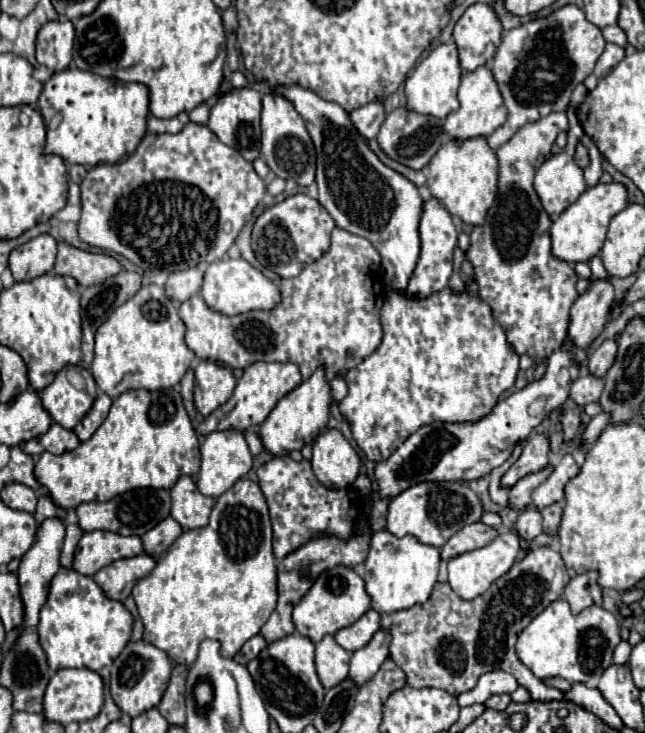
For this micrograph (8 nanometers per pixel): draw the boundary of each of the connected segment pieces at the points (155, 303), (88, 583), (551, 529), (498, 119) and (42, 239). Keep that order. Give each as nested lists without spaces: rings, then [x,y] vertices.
[[[147,285],[139,293],[115,309],[115,313],[99,327],[95,335],[95,359],[91,373],[97,387],[111,399],[131,389],[165,391],[179,385],[181,377],[193,361],[193,351],[183,341],[185,325],[165,297],[163,287]]]
[[[61,567],[49,587],[47,603],[39,613],[39,643],[47,655],[51,671],[109,667],[125,649],[131,637],[133,617],[119,601],[103,595],[99,585],[73,569]]]
[[[553,503],[553,505],[545,507],[541,511],[541,515],[543,515],[543,531],[555,535],[557,533],[557,527],[559,527],[559,521],[561,521],[561,515],[563,515],[561,503]]]
[[[487,65],[479,67],[473,73],[467,73],[461,77],[461,87],[459,87],[459,103],[461,107],[447,115],[447,119],[443,121],[443,131],[449,135],[449,139],[455,141],[463,141],[463,139],[475,139],[475,137],[489,137],[491,131],[495,131],[497,127],[501,127],[507,119],[507,109],[503,105],[499,87],[491,75],[491,71],[487,69]]]
[[[39,235],[15,249],[9,257],[9,269],[15,281],[31,281],[49,273],[55,265],[57,241],[49,235]]]

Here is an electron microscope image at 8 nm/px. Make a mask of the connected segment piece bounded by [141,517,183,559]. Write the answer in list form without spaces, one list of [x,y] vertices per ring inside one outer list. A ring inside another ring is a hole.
[[[171,517],[163,519],[163,523],[159,523],[159,525],[153,527],[151,531],[147,531],[147,535],[141,537],[141,539],[143,539],[145,553],[157,559],[161,553],[165,553],[165,551],[171,547],[171,543],[173,543],[181,533],[183,533],[183,529],[181,529],[181,525],[179,525],[175,519],[171,519]]]

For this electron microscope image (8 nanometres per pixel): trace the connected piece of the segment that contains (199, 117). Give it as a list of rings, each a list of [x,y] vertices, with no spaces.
[[[201,103],[199,107],[195,107],[195,109],[189,113],[189,119],[191,119],[193,123],[207,125],[207,119],[209,119],[209,107],[207,107],[207,103]]]

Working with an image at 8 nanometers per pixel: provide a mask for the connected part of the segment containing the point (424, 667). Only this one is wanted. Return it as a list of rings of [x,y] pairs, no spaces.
[[[537,547],[537,549],[531,549],[523,561],[517,561],[483,595],[479,595],[471,601],[459,599],[447,583],[437,583],[433,587],[427,603],[381,617],[381,629],[385,629],[391,635],[391,645],[389,645],[391,655],[389,657],[405,671],[409,687],[417,687],[417,689],[419,687],[439,687],[457,697],[461,693],[471,691],[483,673],[501,669],[501,671],[515,675],[517,683],[531,693],[533,701],[543,701],[543,703],[561,701],[563,693],[559,689],[545,685],[519,661],[519,657],[515,653],[515,643],[517,643],[517,635],[527,627],[527,623],[531,623],[531,619],[535,619],[535,615],[539,615],[553,601],[563,597],[563,589],[569,583],[569,579],[571,577],[567,575],[567,569],[565,569],[565,563],[563,563],[559,551],[555,551],[551,547]]]

